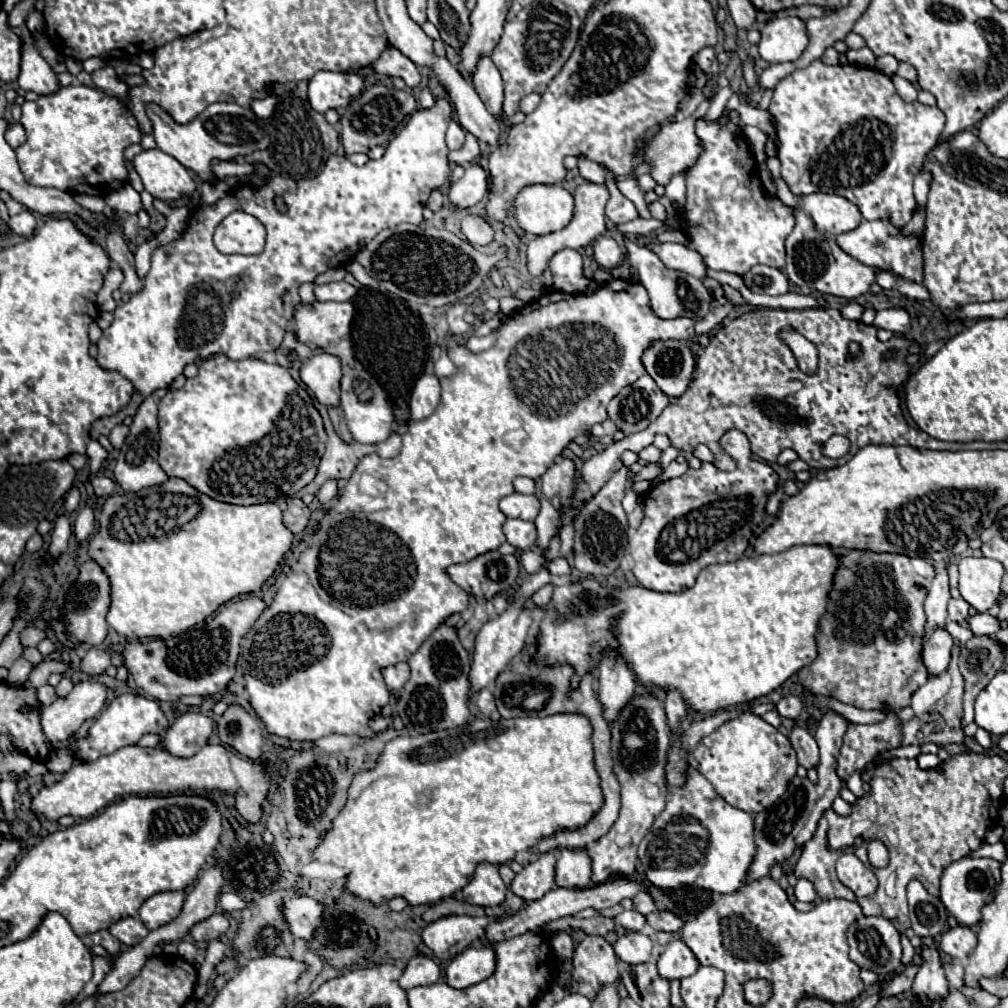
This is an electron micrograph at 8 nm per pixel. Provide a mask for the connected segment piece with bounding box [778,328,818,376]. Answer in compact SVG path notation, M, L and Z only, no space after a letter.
M782 328L778 332L778 338L792 350L796 362L798 362L798 368L804 372L804 374L816 374L818 372L818 348L806 340L800 332L796 332L794 328Z

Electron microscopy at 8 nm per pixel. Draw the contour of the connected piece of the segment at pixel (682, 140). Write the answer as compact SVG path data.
M694 116L686 118L686 120L676 120L676 122L666 122L660 126L660 130L644 144L642 152L642 160L652 164L652 170L650 170L650 176L654 178L656 184L660 186L666 186L670 182L672 176L676 174L686 174L700 158L702 154L702 140L696 136L694 132Z

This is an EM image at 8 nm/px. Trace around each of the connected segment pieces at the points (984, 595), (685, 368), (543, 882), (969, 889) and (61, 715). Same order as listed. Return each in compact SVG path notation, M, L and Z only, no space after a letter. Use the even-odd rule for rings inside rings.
M970 556L958 562L958 570L962 598L978 612L986 612L1000 594L1000 582L1004 574L1002 564L992 558Z
M654 342L644 352L642 362L646 372L654 378L654 382L666 396L678 398L686 392L694 372L694 358L684 342Z
M552 850L538 854L536 862L530 862L522 868L520 874L516 874L510 886L512 892L526 902L542 898L548 890L554 888L554 864L556 854Z
M964 856L962 860L956 860L944 870L942 884L940 884L940 900L944 902L948 912L958 920L958 924L976 926L980 922L982 906L994 900L994 894L1000 886L1000 866L1002 864L992 858Z
M94 680L80 682L66 698L40 710L40 726L48 742L68 740L88 718L100 714L106 704L106 686Z

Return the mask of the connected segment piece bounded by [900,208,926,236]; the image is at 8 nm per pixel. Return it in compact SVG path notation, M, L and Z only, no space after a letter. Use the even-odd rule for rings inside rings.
M918 208L914 212L914 218L912 222L908 222L902 230L900 230L900 236L920 236L922 234L922 228L924 228L924 208Z

